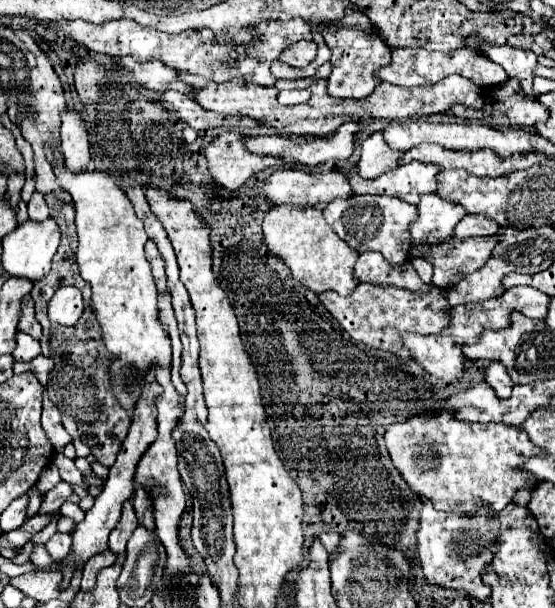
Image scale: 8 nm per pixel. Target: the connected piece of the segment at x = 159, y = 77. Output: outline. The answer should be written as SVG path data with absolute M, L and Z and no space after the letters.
M123 56L123 58L115 58L115 60L121 68L133 72L135 80L149 90L160 92L175 90L186 95L193 93L191 86L185 86L183 81L177 80L177 70L165 68L165 64L161 64L159 60L137 62L131 56Z

